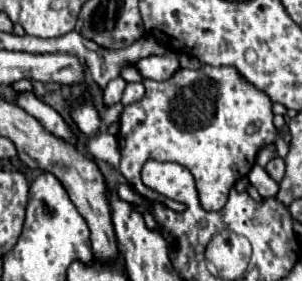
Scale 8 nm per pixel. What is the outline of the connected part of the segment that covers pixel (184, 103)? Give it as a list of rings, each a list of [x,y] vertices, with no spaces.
[[[201,65],[199,69],[179,69],[167,81],[143,79],[145,97],[127,105],[119,121],[119,171],[127,183],[147,201],[161,201],[173,211],[185,211],[185,205],[163,197],[141,181],[141,167],[149,159],[175,161],[187,167],[197,183],[201,207],[205,211],[219,211],[227,203],[229,189],[239,177],[245,177],[255,165],[261,147],[277,139],[273,125],[271,99],[253,87],[235,67]]]

